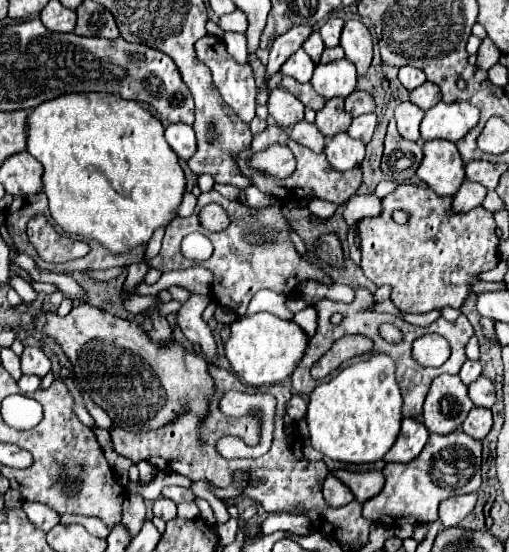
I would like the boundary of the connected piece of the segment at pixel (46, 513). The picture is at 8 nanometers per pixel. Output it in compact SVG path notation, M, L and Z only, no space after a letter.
M26 502L24 512L30 518L30 522L44 532L48 532L50 528L54 528L54 524L58 524L58 514L54 510L50 510L48 506L42 506L36 502Z

